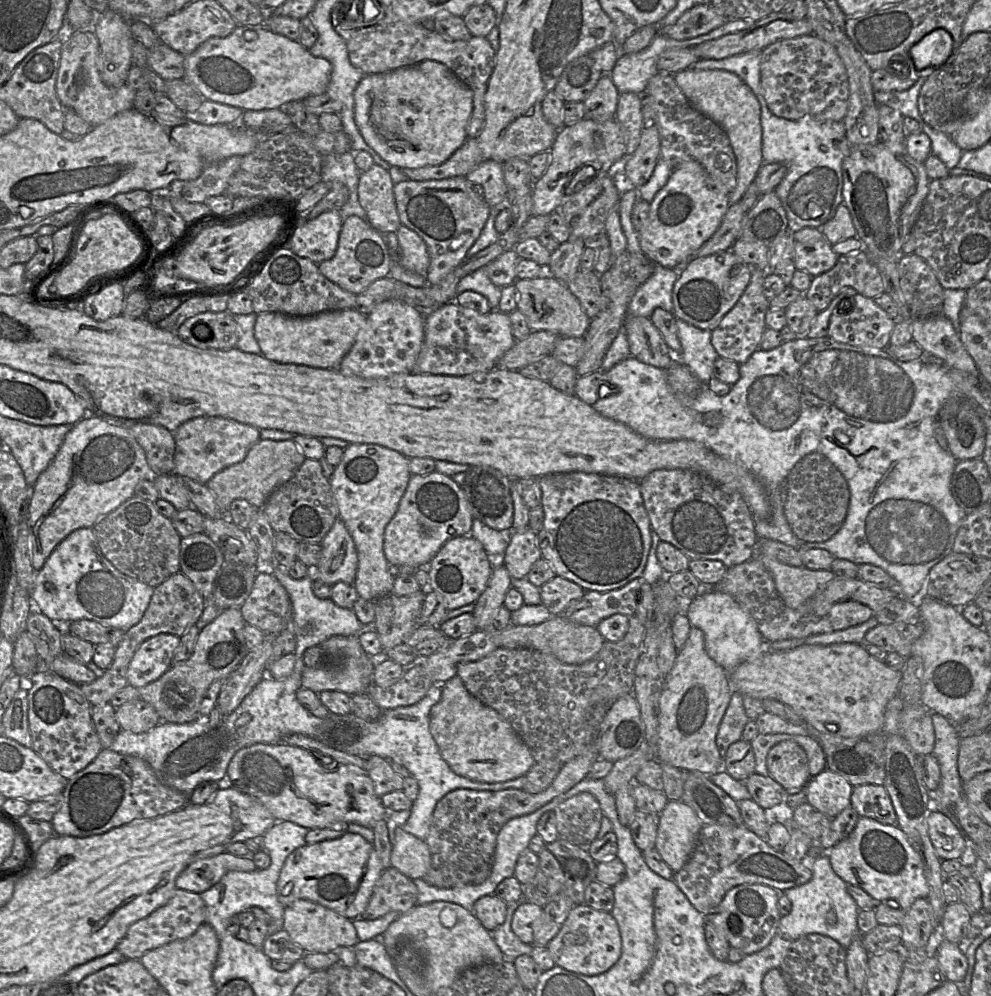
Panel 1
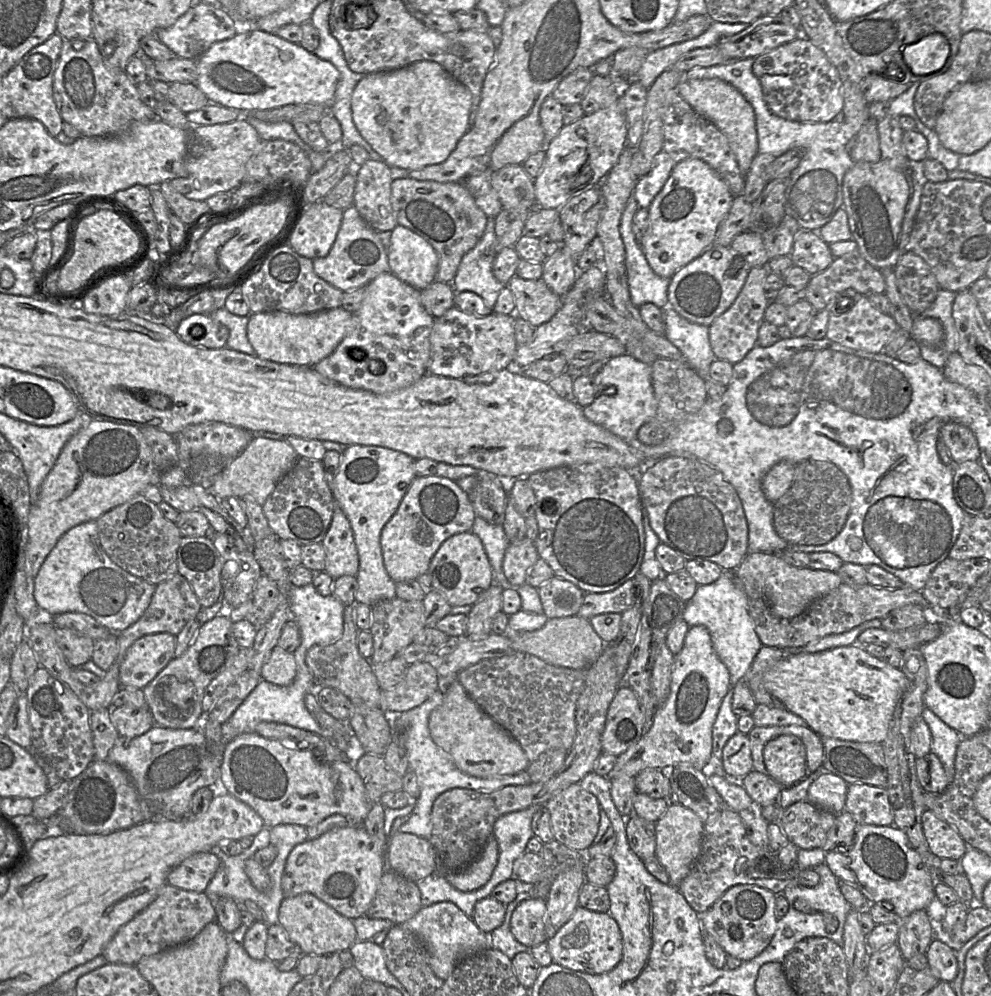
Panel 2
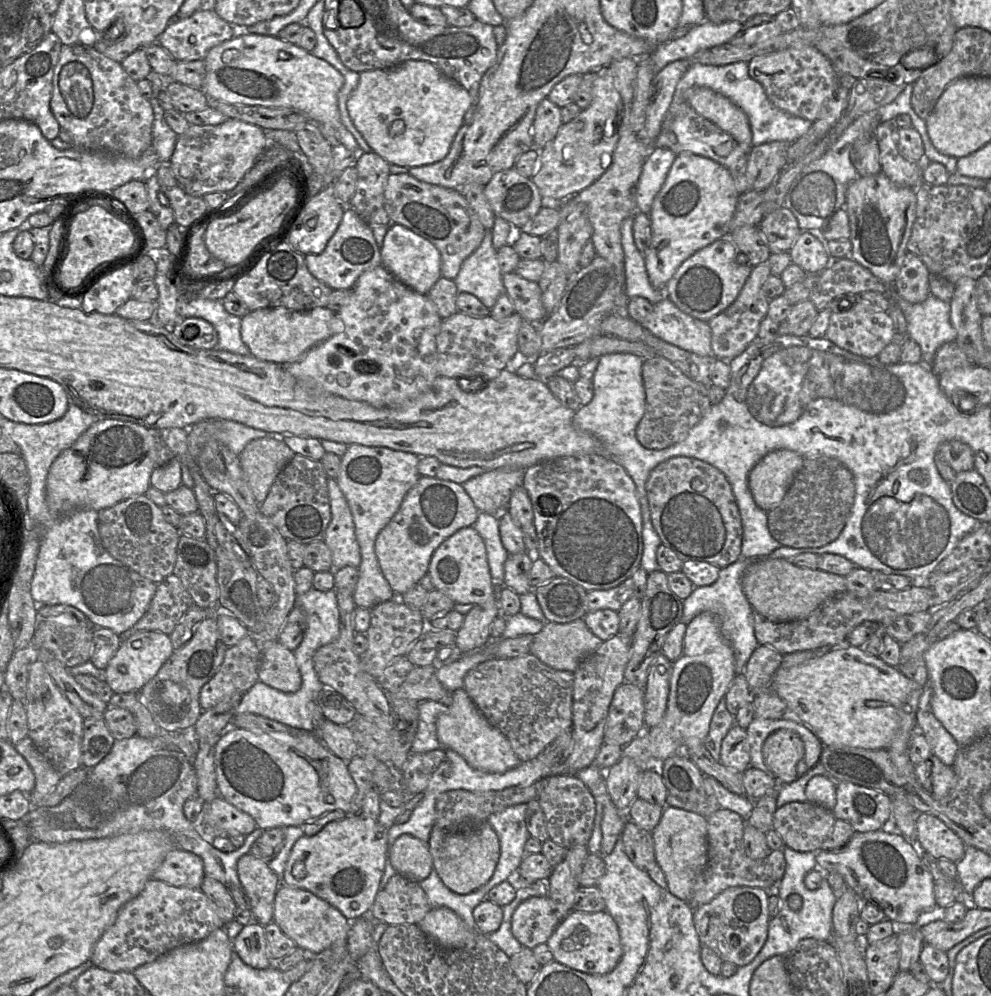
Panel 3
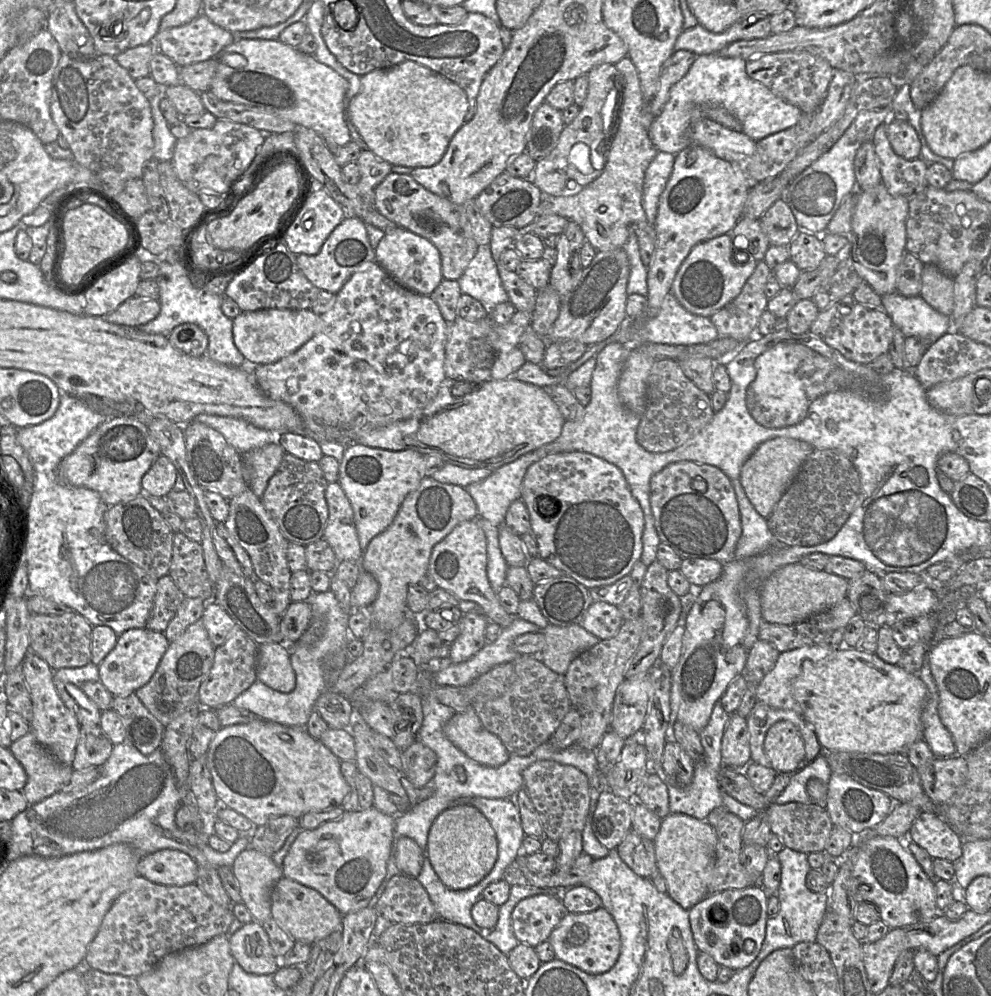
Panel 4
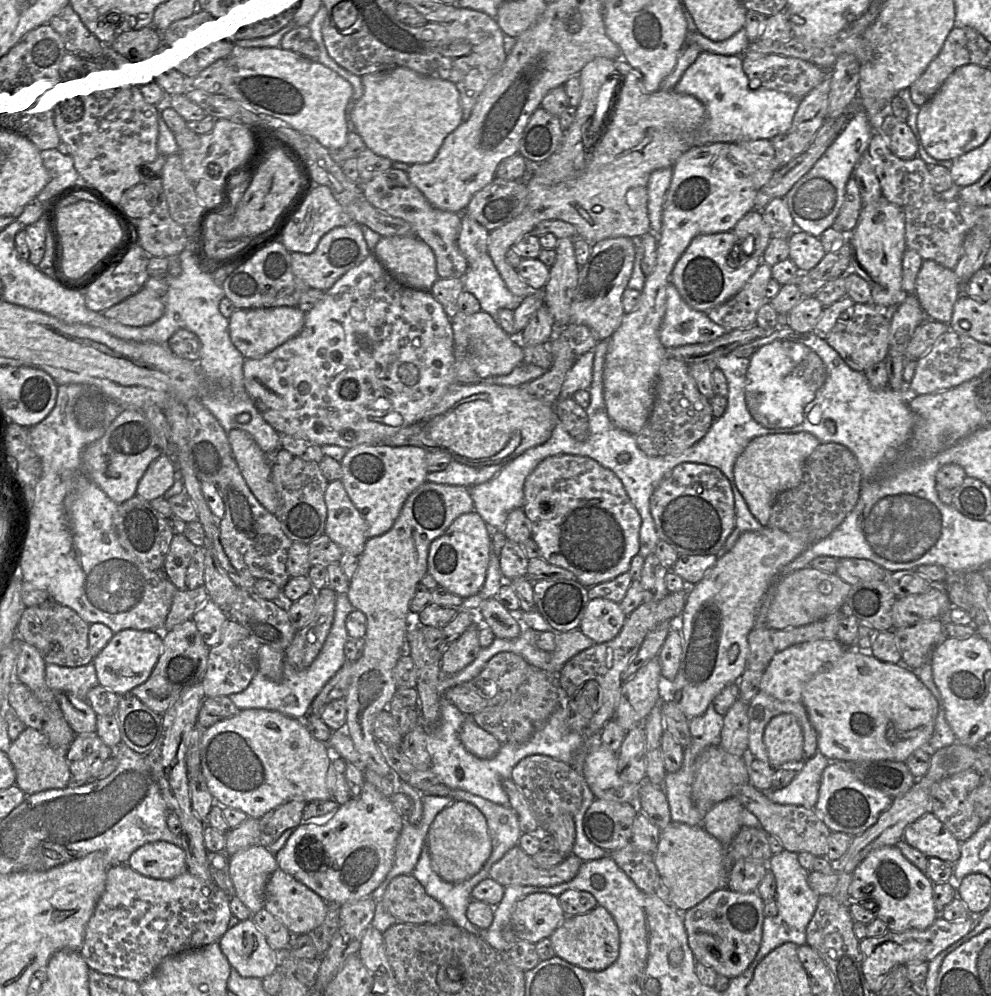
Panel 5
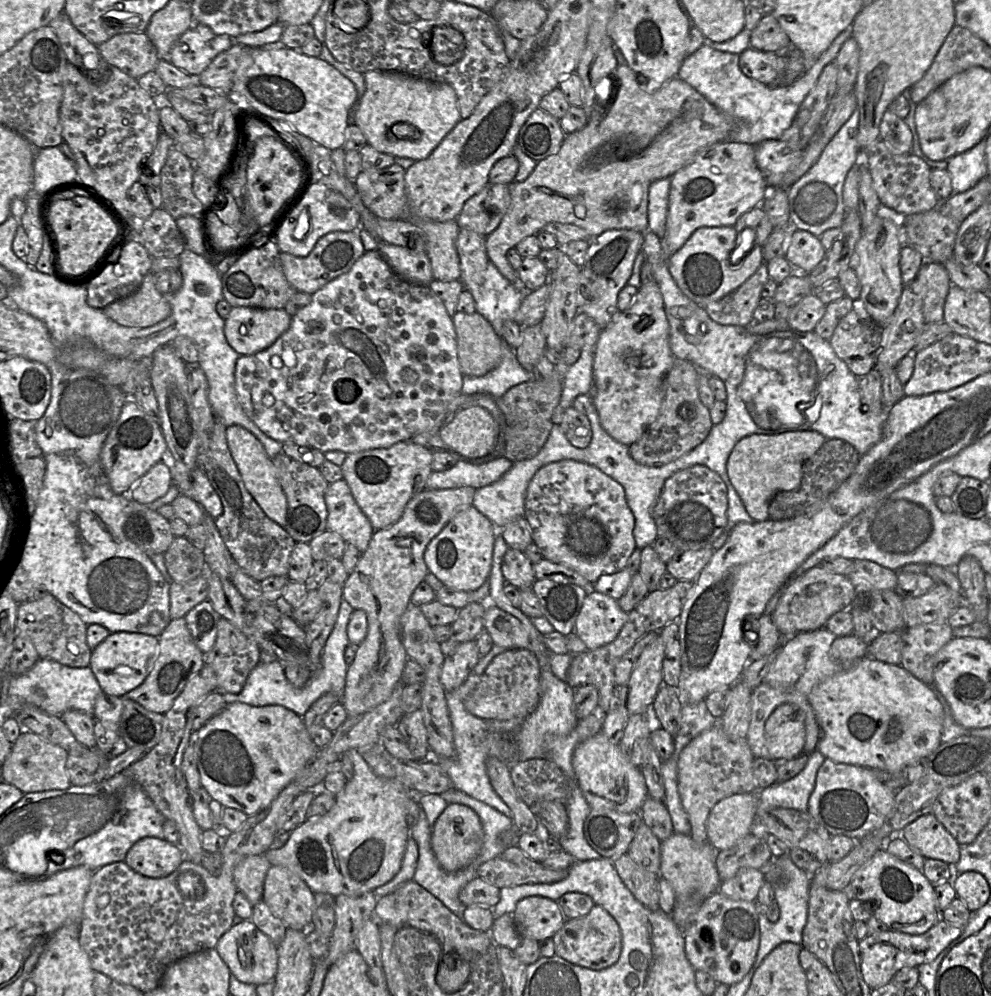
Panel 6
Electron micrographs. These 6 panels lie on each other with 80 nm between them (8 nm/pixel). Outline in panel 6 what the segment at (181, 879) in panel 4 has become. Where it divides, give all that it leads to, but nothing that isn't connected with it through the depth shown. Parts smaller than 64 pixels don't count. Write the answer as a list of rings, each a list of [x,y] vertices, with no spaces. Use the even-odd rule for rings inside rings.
[[[145,837],[131,846],[124,862],[143,876],[159,878],[171,874],[184,860],[185,855],[179,845],[156,837]]]

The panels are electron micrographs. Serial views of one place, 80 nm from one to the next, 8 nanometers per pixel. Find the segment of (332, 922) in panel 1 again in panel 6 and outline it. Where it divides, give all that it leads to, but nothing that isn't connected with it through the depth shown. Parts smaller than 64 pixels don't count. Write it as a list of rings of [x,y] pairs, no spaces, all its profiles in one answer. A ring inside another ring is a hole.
[[[271,865],[264,880],[262,900],[287,928],[308,930],[314,910],[314,892],[284,866]]]

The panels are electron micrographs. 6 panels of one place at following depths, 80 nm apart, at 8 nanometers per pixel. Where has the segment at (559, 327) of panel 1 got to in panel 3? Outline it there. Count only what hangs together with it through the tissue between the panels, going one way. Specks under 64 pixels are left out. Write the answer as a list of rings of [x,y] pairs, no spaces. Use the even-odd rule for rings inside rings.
[[[514,272],[503,274],[502,281],[506,294],[511,299],[514,312],[524,321],[539,325],[547,317],[541,299],[538,282],[528,281]]]

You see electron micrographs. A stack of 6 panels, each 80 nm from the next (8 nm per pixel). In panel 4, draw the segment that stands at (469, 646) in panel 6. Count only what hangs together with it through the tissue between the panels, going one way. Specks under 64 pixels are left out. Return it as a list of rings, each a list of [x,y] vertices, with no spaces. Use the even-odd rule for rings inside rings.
[[[471,611],[462,616],[460,634],[449,647],[451,663],[461,663],[474,656],[486,644],[485,631],[489,623],[480,611]]]

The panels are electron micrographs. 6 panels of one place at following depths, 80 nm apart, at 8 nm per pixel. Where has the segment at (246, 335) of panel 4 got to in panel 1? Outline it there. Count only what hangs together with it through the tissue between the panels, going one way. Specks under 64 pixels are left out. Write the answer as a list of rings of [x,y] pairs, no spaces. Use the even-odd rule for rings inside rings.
[[[355,309],[324,311],[312,316],[291,316],[278,312],[257,314],[254,336],[261,353],[278,363],[293,363],[323,369],[338,369],[351,350],[367,316]]]

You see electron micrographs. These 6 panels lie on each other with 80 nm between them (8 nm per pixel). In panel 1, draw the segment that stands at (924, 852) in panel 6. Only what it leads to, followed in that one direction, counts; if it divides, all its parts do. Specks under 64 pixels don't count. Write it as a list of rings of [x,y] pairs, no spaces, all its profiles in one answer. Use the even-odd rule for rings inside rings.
[[[931,809],[927,828],[936,854],[941,860],[959,859],[967,848],[967,838],[959,826],[941,811]]]

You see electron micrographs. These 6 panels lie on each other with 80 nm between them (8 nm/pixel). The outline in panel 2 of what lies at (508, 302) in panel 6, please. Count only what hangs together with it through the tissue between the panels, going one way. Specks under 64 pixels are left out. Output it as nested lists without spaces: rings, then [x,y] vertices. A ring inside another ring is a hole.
[[[488,218],[482,237],[463,256],[452,281],[456,293],[473,292],[479,295],[491,311],[505,286],[493,274],[497,238],[495,218]]]

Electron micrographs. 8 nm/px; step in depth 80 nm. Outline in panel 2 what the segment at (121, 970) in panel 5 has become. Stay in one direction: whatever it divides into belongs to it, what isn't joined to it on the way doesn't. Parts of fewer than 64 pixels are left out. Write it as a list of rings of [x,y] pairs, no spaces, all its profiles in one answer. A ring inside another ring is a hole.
[[[165,884],[144,910],[117,931],[101,955],[108,963],[136,965],[142,957],[191,940],[208,923],[215,920],[215,910],[204,892],[189,891]]]

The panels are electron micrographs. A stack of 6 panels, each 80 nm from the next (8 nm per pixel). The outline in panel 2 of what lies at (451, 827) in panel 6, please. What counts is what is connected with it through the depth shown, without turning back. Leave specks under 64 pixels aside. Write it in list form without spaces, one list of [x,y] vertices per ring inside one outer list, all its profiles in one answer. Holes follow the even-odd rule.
[[[494,835],[488,838],[480,854],[464,870],[446,875],[447,882],[461,892],[482,888],[490,880],[498,862],[499,848]]]

